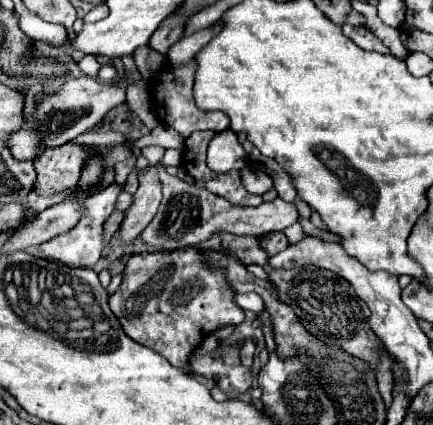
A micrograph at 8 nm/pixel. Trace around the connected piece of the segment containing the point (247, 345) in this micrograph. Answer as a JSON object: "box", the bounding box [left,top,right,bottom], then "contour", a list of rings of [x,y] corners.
{"box":[240,339,255,367],"contour":[[[245,339],[240,351],[241,363],[246,367],[252,367],[255,353],[255,343],[251,340]]]}

